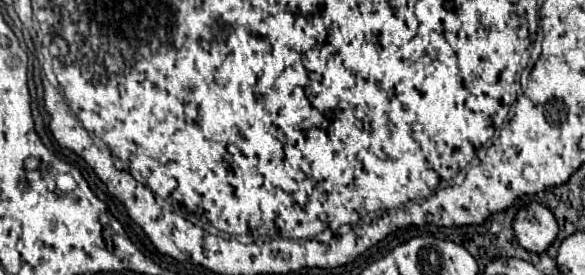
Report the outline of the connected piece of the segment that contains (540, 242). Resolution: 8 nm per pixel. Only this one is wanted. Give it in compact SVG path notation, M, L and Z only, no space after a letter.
M530 202L518 212L514 220L514 232L524 250L542 254L556 240L558 224L554 214L546 206Z

